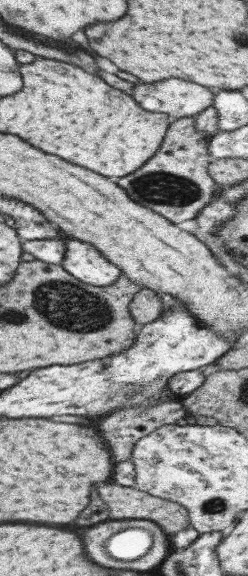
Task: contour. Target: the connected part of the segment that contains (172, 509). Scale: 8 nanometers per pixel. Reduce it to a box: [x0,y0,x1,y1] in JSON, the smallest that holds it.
[98,484,190,536]

